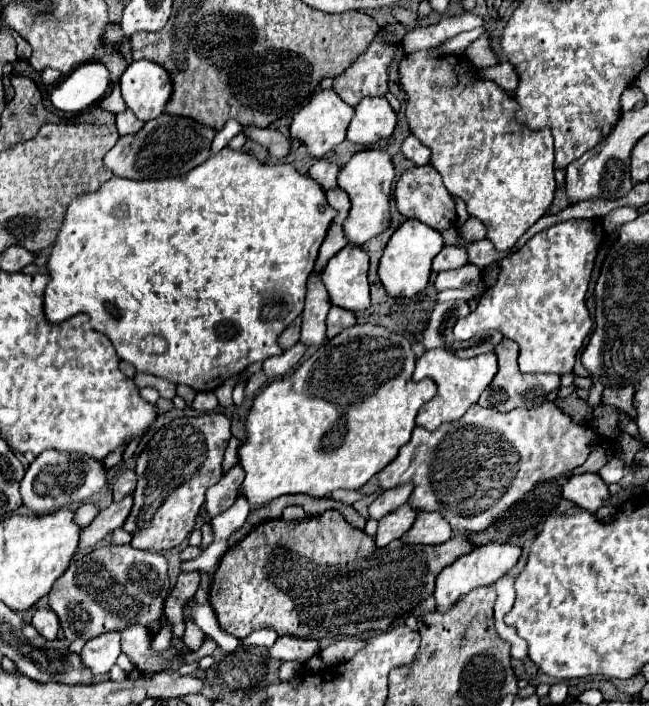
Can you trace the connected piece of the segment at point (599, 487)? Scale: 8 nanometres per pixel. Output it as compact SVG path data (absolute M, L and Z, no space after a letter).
M579 474L569 476L567 484L563 486L563 496L575 502L579 508L595 514L611 494L599 474Z

